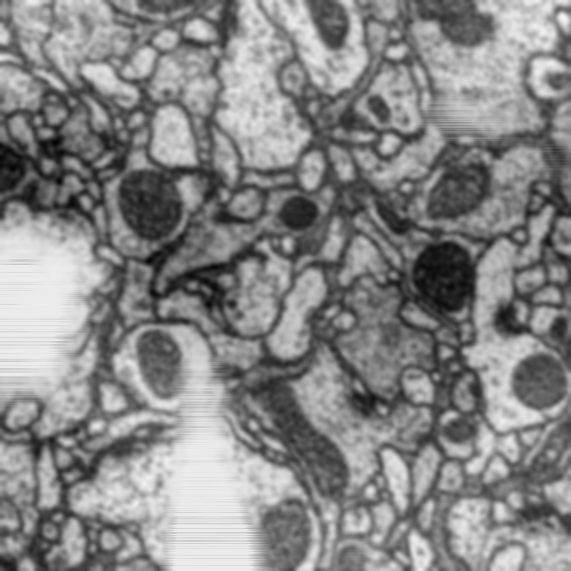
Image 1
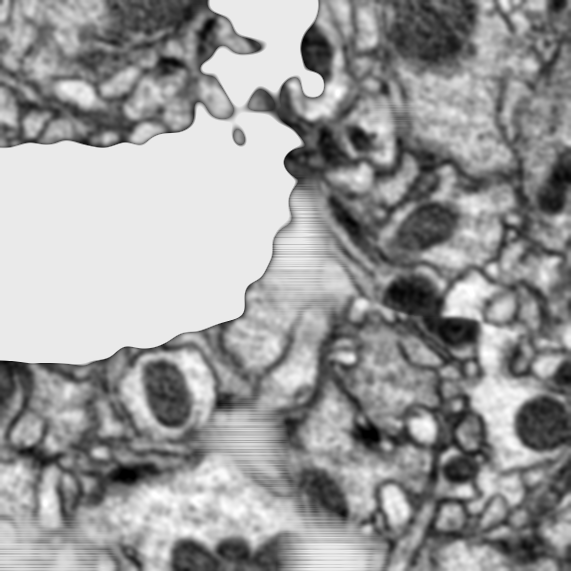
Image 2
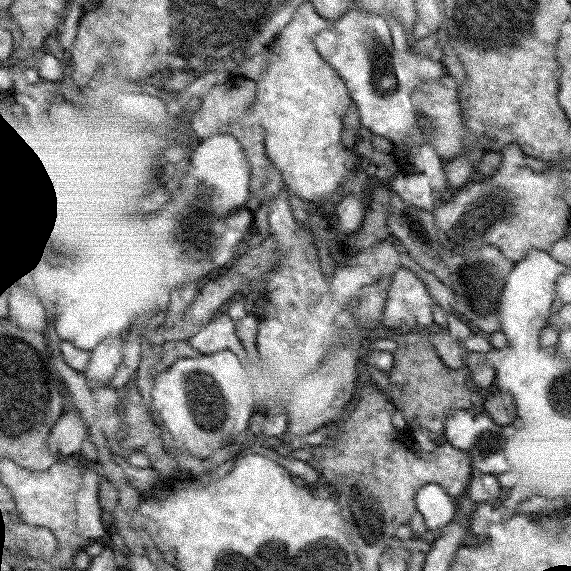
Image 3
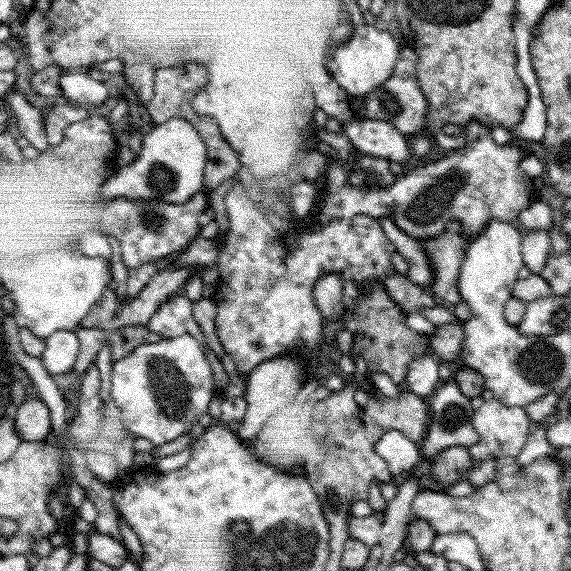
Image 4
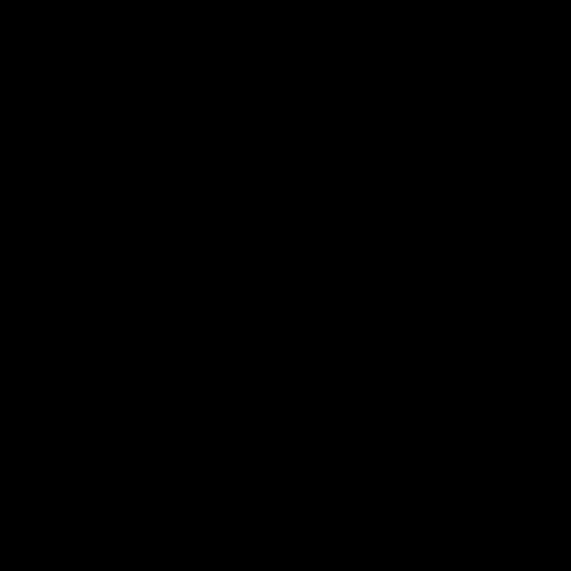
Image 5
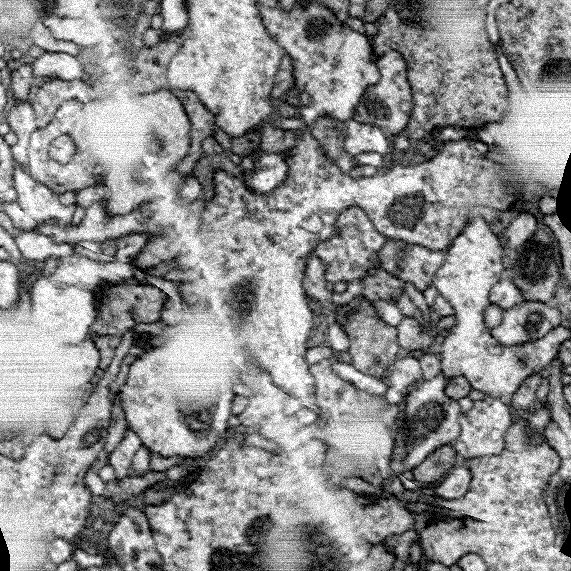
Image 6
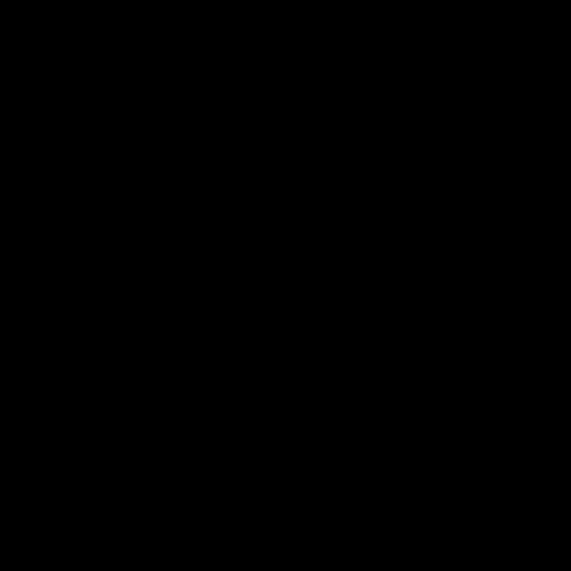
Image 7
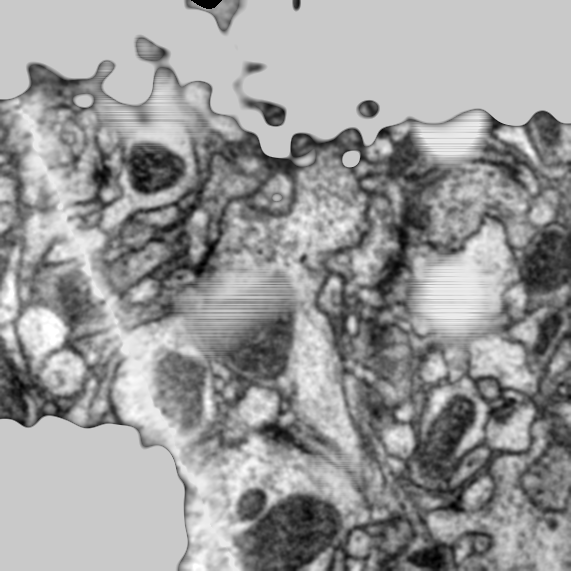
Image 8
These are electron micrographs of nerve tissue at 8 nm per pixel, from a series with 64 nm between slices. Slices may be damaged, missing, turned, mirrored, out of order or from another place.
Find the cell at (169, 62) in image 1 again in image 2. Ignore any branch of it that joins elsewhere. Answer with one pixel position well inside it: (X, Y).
(161, 94)

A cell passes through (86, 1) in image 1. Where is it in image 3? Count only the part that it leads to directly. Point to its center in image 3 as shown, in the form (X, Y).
(102, 90)

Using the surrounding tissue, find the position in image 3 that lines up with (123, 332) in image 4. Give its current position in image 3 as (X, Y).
(163, 347)

